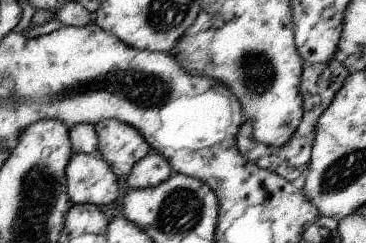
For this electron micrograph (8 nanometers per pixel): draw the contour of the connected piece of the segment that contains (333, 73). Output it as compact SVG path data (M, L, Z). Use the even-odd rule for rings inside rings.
M328 60L326 64L306 64L302 62L302 78L300 78L300 96L302 96L302 122L296 128L296 132L292 132L292 138L288 138L286 146L280 148L268 148L258 144L256 140L252 140L252 126L250 120L242 126L242 132L238 134L238 150L240 154L252 162L254 166L258 166L260 170L268 170L278 174L280 178L284 178L286 182L300 182L302 176L308 170L308 160L310 160L310 152L312 152L312 142L314 142L314 124L320 118L320 114L328 108L328 104L332 102L334 94L340 90L342 82L346 80L350 72L346 72L346 68L342 64L338 64L338 60Z

